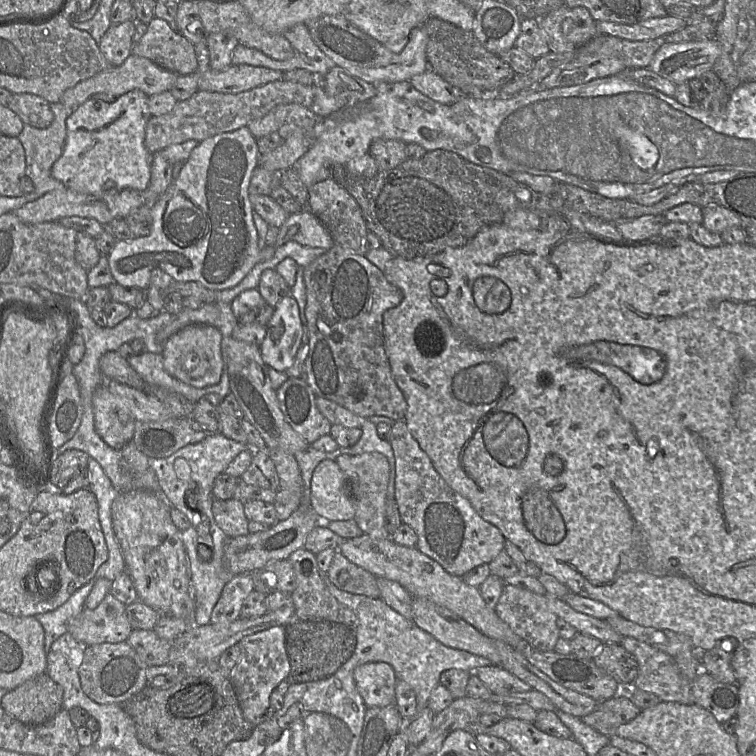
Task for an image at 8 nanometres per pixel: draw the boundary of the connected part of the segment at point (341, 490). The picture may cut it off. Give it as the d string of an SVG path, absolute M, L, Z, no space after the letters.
M323 460L311 480L310 507L321 522L352 520L355 506L347 479L333 460Z

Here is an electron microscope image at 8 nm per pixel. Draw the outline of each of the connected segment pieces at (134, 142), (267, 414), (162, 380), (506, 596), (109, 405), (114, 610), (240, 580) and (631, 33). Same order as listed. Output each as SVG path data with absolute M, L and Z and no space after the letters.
M141 90L127 92L113 103L93 97L74 109L66 120L66 141L62 155L52 166L52 176L67 189L83 194L103 194L123 189L144 191L149 187L153 154L145 146L146 125L151 117L149 96Z
M228 337L227 354L230 392L239 403L244 418L257 429L267 448L282 449L293 456L296 452L306 450L309 443L293 430L280 409L277 392L268 374L270 366L263 361L260 348L253 343Z
M145 352L125 359L152 386L163 387L179 393L191 402L205 398L215 407L219 406L223 400L223 397L218 394L205 393L205 390L185 384L168 374L164 368L162 354Z
M504 584L495 612L511 630L533 647L542 651L553 651L560 638L557 628L558 616L547 605L548 596L539 595L525 588Z
M103 383L95 390L92 406L95 430L107 445L120 450L132 441L136 420L120 397L108 388L107 383Z
M111 593L106 595L96 609L85 608L68 623L68 633L87 646L125 642L132 631L126 605Z
M251 573L235 575L225 585L212 611L211 624L215 627L225 627L240 618L243 602L252 591L254 583Z
M671 15L650 18L636 24L619 24L596 21L598 33L619 37L629 41L653 40L683 29L688 20Z

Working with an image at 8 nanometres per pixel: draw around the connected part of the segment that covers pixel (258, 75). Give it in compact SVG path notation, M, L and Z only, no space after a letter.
M230 65L227 69L216 71L208 69L199 72L200 91L237 94L284 79L284 72L251 65Z

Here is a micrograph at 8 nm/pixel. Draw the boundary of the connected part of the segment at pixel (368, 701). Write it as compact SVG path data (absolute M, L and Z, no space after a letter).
M369 662L354 670L354 680L367 708L395 704L395 686L398 681L391 665Z

